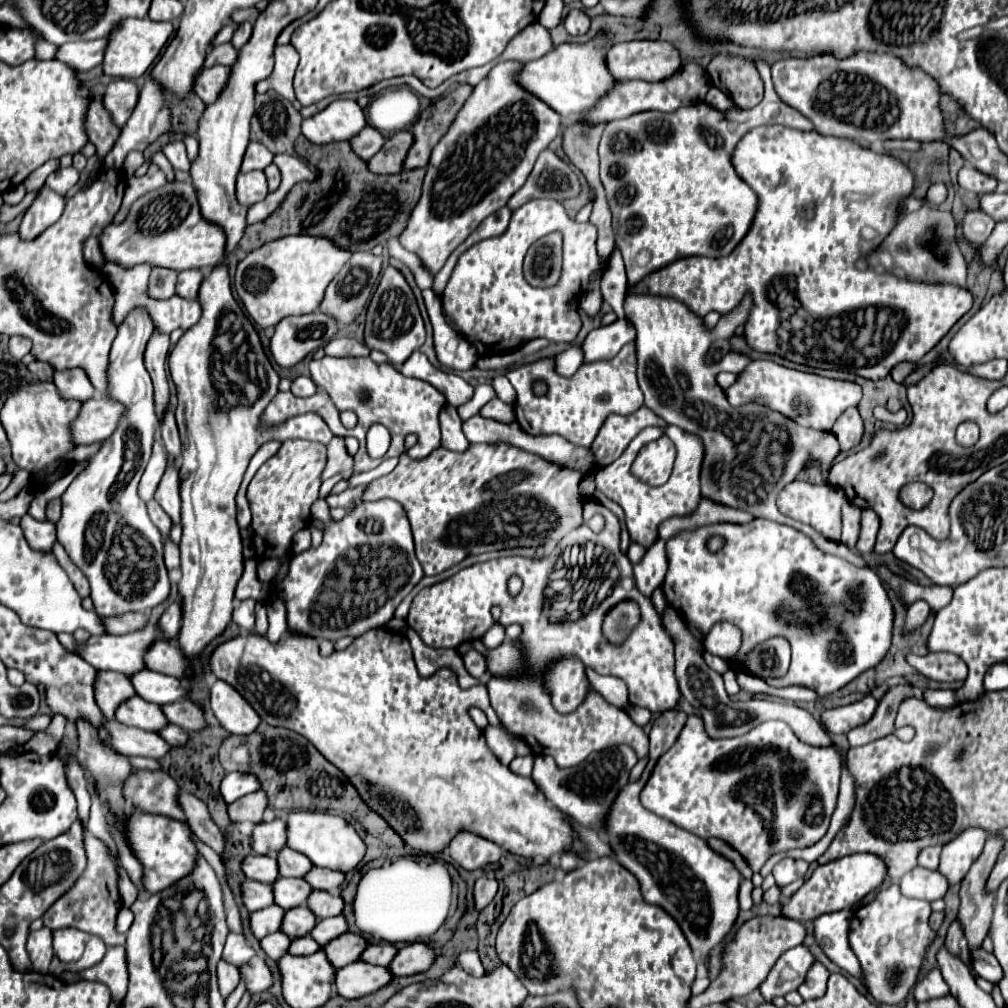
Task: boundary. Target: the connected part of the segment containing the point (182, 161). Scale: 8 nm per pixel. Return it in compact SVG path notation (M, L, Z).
M174 141L174 143L168 143L164 149L164 155L168 157L168 161L172 163L172 167L176 171L188 171L190 169L190 161L186 157L186 147L182 141Z

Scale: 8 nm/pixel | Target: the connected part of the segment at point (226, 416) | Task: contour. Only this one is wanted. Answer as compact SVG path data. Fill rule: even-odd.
M224 265L204 277L198 301L202 305L200 321L180 337L168 357L170 373L178 389L176 423L182 441L182 579L178 591L182 595L184 617L178 641L188 659L196 659L208 641L224 631L232 617L234 587L244 567L234 497L250 457L268 441L308 439L326 445L334 437L324 419L312 411L292 417L268 433L260 433L258 419L278 393L280 375L266 357L252 321L234 301ZM232 399L252 399L252 405L232 405Z

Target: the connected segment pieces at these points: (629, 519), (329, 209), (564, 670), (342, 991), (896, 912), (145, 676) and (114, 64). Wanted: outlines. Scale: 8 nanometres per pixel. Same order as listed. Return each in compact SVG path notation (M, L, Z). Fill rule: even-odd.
M666 425L666 427L647 427L638 434L630 447L622 453L620 459L616 459L616 463L604 467L602 471L598 471L596 475L596 483L598 483L598 491L602 495L606 495L608 499L616 501L624 513L626 513L626 527L630 537L642 545L650 545L650 541L654 541L658 537L658 525L672 517L672 515L686 515L690 511L696 509L698 501L700 501L700 469L702 469L702 455L704 455L704 447L702 447L702 439L698 439L698 435L690 435L688 431L682 431L680 427L674 425ZM662 435L668 435L676 447L676 461L674 461L674 471L670 475L670 479L666 481L666 485L662 487L652 487L646 485L642 481L638 481L632 473L630 473L630 465L636 459L638 451L642 445L646 445L648 441L656 441Z
M300 135L296 153L318 169L314 181L302 181L292 187L286 201L266 221L246 227L240 239L240 249L250 253L274 239L288 235L320 235L330 237L336 245L348 251L372 251L378 243L398 237L420 201L424 169L410 169L398 175L374 175L364 159L354 155L348 141L316 145Z
M566 657L554 663L546 675L546 685L552 693L552 703L560 713L572 713L584 699L588 677L578 659Z
M356 961L336 971L334 985L338 995L346 999L358 999L386 987L386 983L390 983L392 979L394 975L390 975L388 967L374 967L364 961Z
M898 883L880 889L870 905L864 905L854 913L848 943L860 961L864 987L878 1003L898 1005L912 991L926 951L936 939L936 931L930 929L930 913L932 909L928 901L900 895Z
M140 671L130 677L134 683L136 693L156 705L166 705L166 703L176 703L182 699L188 699L190 691L184 683L178 683L178 679L170 675L162 675L156 671Z
M148 17L144 19L124 19L122 25L108 37L108 47L106 47L106 57L104 57L104 75L114 77L114 79L138 79L142 77L148 67L154 63L158 57L160 49L172 35L174 27L172 23L156 23L150 21Z

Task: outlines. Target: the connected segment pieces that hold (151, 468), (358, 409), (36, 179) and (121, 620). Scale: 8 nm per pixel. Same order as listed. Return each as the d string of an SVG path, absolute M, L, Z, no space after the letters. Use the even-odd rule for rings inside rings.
M156 433L156 441L154 441L154 453L152 453L152 459L140 479L140 485L138 485L138 495L142 501L150 501L152 495L154 495L154 489L164 473L164 467L166 467L166 451L162 447L162 437L160 433Z
M322 357L320 361L310 361L310 375L312 381L326 389L334 405L344 411L354 411L358 415L358 425L350 431L360 441L360 449L354 455L354 471L370 471L378 465L378 459L372 459L366 451L366 431L372 423L382 423L386 429L390 429L392 445L384 457L400 457L404 451L404 437L408 433L418 435L418 443L408 451L412 459L428 457L434 449L440 447L440 425L438 425L438 413L444 407L446 399L442 393L438 393L432 385L426 385L418 379L404 379L400 371L396 371L388 361L386 363L374 363L370 357ZM360 391L368 391L370 399L360 401Z
M52 159L50 161L47 161L44 165L33 171L27 179L23 182L26 192L33 192L40 190L47 177L56 171L59 167L59 161L58 159Z
M124 613L118 617L104 619L104 625L110 635L126 635L130 631L138 631L148 623L146 613Z

